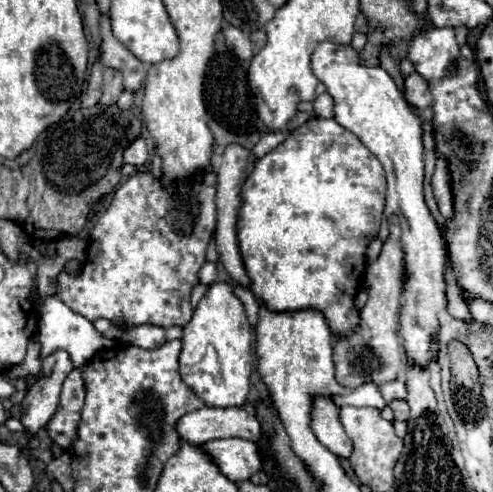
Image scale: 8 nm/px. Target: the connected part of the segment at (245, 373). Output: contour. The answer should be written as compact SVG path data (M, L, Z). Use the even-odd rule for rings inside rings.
M215 282L209 286L205 298L197 304L193 318L183 328L183 350L179 356L179 372L181 380L205 402L205 406L227 408L237 406L243 408L249 394L249 376L251 376L251 350L253 336L251 326L245 316L245 308L237 296L233 296L233 286L229 282ZM211 348L217 354L217 362L211 362Z

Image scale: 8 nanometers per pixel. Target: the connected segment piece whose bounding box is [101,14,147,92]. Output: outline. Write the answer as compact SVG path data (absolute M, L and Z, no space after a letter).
M107 14L101 16L101 38L103 38L103 42L101 42L101 62L103 62L103 66L119 70L123 74L123 88L129 90L129 92L137 92L141 88L141 84L145 82L147 68L139 58L135 58L113 36Z

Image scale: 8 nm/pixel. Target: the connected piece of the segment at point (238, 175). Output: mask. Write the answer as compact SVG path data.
M229 144L223 152L223 162L217 170L217 196L215 196L215 202L217 202L217 232L215 232L215 244L217 244L217 252L219 252L219 260L223 264L223 268L227 270L227 274L241 286L247 286L251 284L247 272L245 272L245 266L243 266L243 260L241 260L241 252L239 252L239 242L237 242L237 220L239 220L239 206L241 206L241 188L247 180L247 176L253 172L253 166L255 166L257 158L243 146L239 144Z

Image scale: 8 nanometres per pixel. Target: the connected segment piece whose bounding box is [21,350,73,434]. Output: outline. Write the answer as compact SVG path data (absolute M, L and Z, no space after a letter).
M57 350L43 360L41 378L29 386L23 398L21 422L25 426L25 432L37 434L53 418L59 404L63 380L71 370L71 356L67 356L67 352L63 350Z

